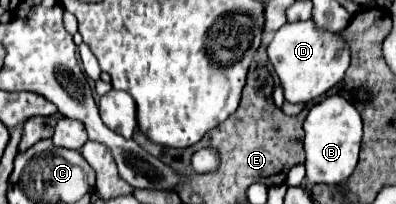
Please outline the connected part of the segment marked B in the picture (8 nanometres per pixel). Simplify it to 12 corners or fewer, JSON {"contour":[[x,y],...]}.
{"contour":[[340,94],[304,120],[306,180],[336,186],[358,162],[362,118]]}

